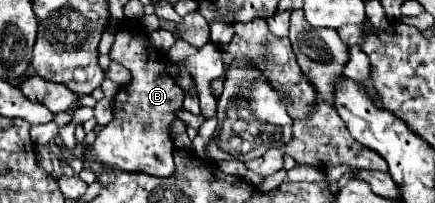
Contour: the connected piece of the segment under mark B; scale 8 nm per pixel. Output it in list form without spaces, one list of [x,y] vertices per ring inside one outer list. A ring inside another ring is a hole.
[[[123,21],[115,33],[109,57],[131,71],[131,81],[117,91],[111,123],[101,127],[95,143],[81,159],[103,165],[105,169],[143,171],[157,177],[169,177],[175,165],[173,145],[169,145],[167,133],[177,119],[177,111],[183,109],[183,91],[175,83],[175,77],[165,71],[165,55],[153,49],[151,39],[141,25],[129,25],[129,21]]]

